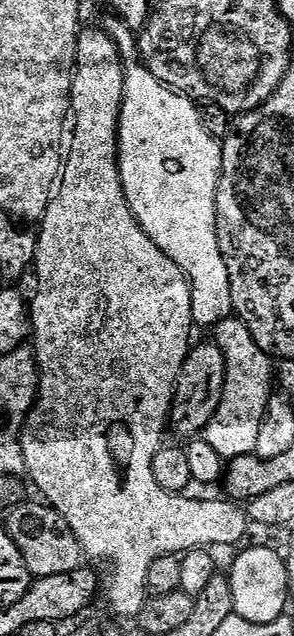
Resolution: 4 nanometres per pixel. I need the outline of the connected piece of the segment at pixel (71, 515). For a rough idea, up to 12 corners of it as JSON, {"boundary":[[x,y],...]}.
{"boundary":[[83,28],[41,219],[25,476],[118,617],[243,544],[152,471],[190,280],[132,215],[126,67]]}

